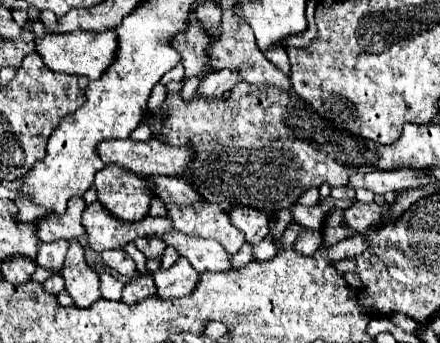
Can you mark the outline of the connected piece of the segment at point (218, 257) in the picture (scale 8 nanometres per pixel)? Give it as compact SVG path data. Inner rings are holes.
M176 229L164 233L162 241L168 247L174 247L182 257L186 257L198 273L226 271L230 267L230 261L228 261L230 255L216 241L188 237L184 233L178 233Z

